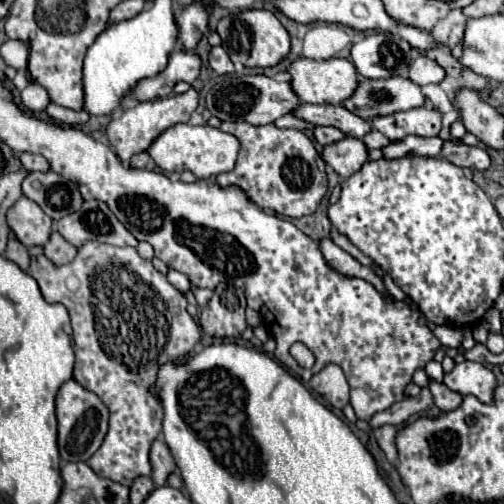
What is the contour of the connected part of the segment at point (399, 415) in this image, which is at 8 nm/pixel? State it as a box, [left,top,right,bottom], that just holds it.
[369,388,431,428]

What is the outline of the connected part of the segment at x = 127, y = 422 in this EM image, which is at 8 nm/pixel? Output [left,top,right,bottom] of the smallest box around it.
[27,242,201,486]

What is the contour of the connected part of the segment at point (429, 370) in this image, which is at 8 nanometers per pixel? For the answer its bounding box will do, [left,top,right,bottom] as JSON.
[424,360,444,382]

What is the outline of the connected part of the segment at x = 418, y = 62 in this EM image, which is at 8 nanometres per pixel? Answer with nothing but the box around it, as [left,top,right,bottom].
[409,56,445,86]

